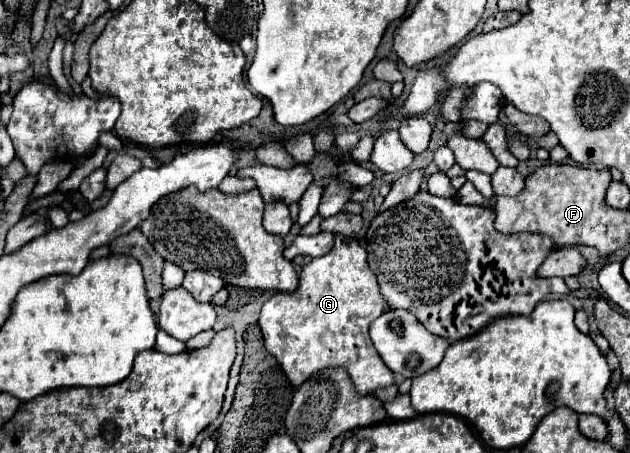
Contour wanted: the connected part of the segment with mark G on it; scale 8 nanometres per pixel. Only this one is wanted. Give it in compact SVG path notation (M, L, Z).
M335 235L333 249L307 263L299 273L299 287L293 293L275 293L265 305L261 307L259 315L259 327L265 339L265 349L279 361L281 369L285 371L291 385L297 389L307 381L309 377L331 369L331 367L343 367L351 383L355 385L355 391L359 395L375 395L377 389L391 387L393 371L381 361L379 353L375 351L371 339L369 339L369 325L385 311L385 299L379 291L377 279L369 269L367 263L367 251L357 243L357 239Z

